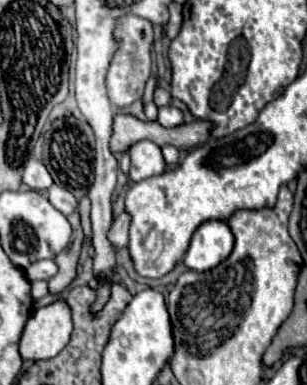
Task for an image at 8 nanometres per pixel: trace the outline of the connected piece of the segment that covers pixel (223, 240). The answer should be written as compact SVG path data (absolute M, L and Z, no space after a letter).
M223 220L203 222L193 234L189 248L183 256L183 262L187 268L197 272L211 270L231 254L233 240L235 238L227 222Z

